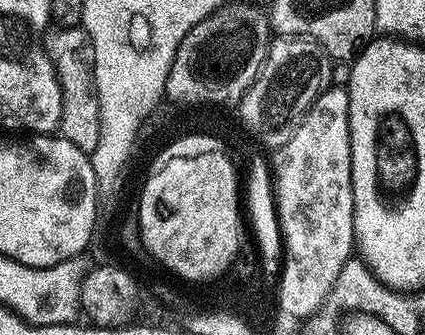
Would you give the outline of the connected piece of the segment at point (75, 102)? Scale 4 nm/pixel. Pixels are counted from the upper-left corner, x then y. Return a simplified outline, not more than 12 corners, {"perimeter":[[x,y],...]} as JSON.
{"perimeter":[[82,25],[48,29],[61,88],[58,133],[91,155],[101,140],[93,44]]}

